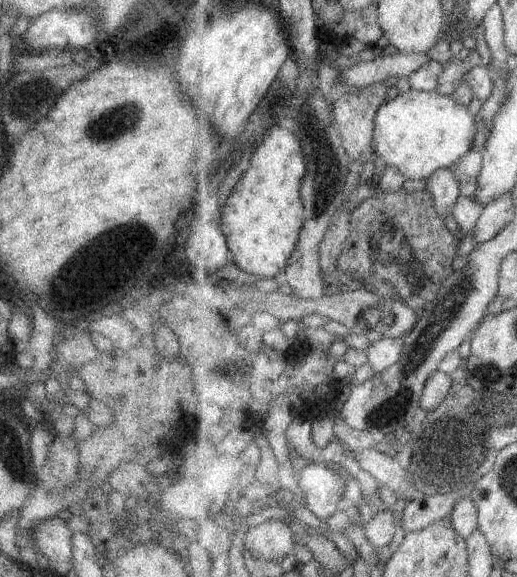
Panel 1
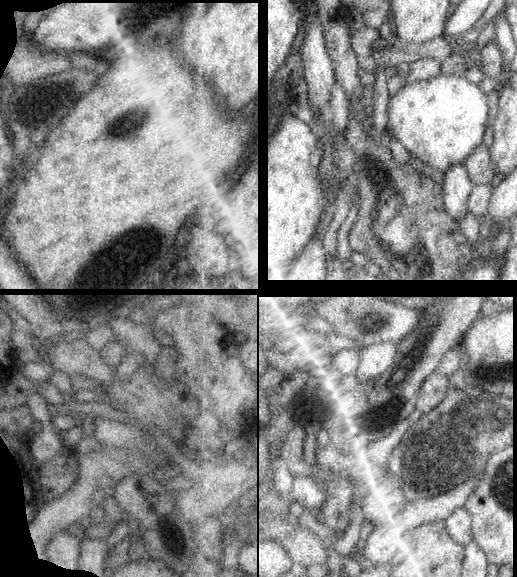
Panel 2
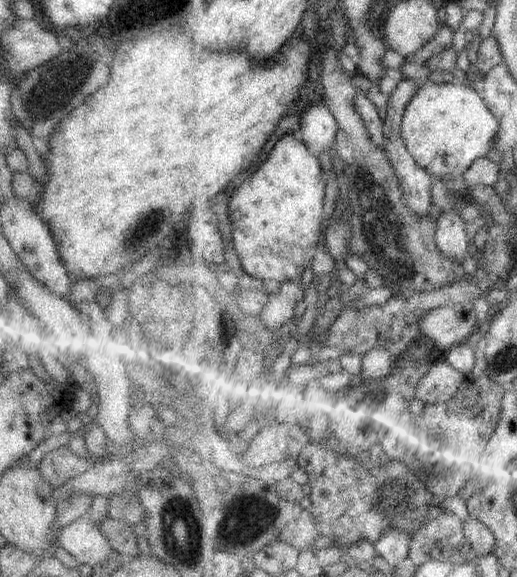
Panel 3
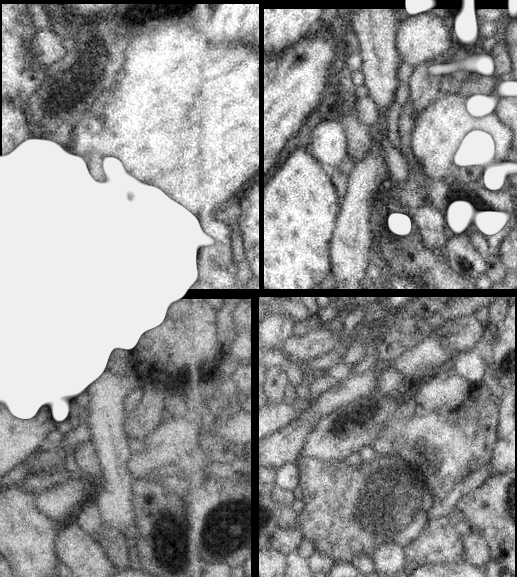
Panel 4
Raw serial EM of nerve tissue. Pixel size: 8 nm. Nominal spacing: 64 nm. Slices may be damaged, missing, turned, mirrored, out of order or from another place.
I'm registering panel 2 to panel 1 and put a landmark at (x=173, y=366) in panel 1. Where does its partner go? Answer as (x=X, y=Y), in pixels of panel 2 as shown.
(x=173, y=378)

